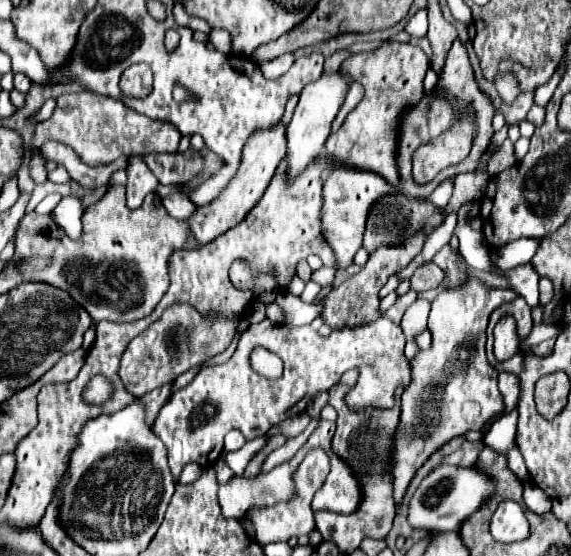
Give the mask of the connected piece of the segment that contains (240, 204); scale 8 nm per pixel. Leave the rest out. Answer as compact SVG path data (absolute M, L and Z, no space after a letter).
M277 122L275 126L271 126L267 130L255 130L243 148L237 174L229 180L229 184L221 190L221 194L215 200L197 208L187 218L189 232L191 232L193 240L197 244L207 244L207 242L215 240L217 236L221 236L223 232L227 232L231 226L239 224L243 214L247 214L247 210L251 210L251 206L255 206L257 198L263 196L267 182L273 178L273 174L275 174L279 162L285 158L285 154L287 154L287 138L285 138L283 122Z

